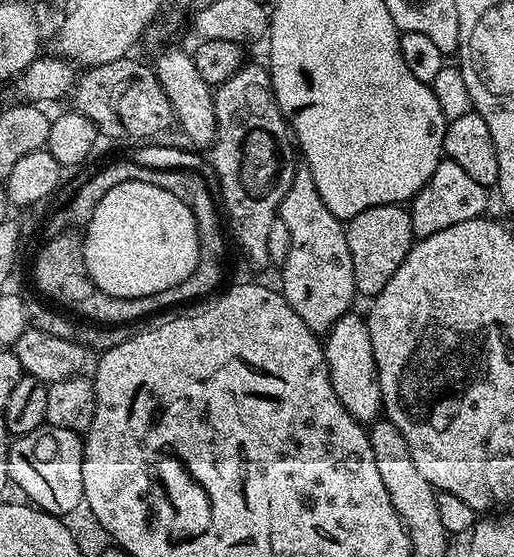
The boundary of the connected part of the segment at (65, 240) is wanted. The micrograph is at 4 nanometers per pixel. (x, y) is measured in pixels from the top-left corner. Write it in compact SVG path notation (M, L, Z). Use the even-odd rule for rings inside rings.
M125 157L117 160L116 163L107 163L100 171L93 172L76 189L75 196L60 211L55 211L48 217L47 231L55 236L36 253L31 275L35 278L36 289L44 295L40 296L72 316L84 315L82 317L84 320L104 327L122 323L135 324L139 319L146 319L147 316L155 315L158 311L172 309L171 307L177 306L178 303L187 303L190 299L201 298L202 295L210 296L216 290L214 287L223 279L223 258L227 255L227 243L223 240L219 219L221 223L221 211L217 206L216 196L211 195L209 186L200 172L191 171L189 168L151 169L135 163L131 157ZM125 181L145 181L173 193L177 201L185 201L185 205L189 205L197 224L199 238L197 269L189 273L189 277L181 281L181 285L173 285L173 289L165 289L149 297L113 297L97 289L97 285L85 269L82 238L78 234L75 236L71 231L63 231L66 227L82 228L86 225L93 217L93 209L97 209L101 197L105 197L105 193L109 193L109 189L113 189L116 185L125 185Z

